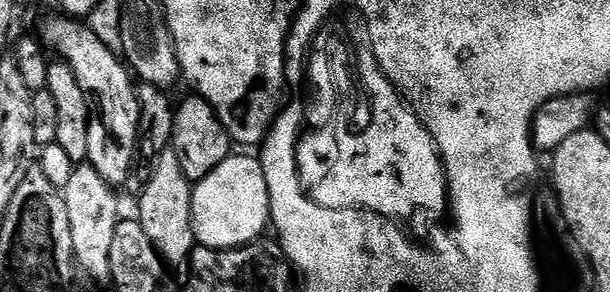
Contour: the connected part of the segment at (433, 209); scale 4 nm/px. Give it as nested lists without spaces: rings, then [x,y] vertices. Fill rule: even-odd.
[[[386,81],[378,85],[382,87],[380,97],[388,99],[378,99],[378,125],[372,123],[372,127],[364,131],[364,163],[356,163],[356,167],[344,167],[344,163],[337,164],[333,171],[321,178],[323,180],[310,194],[320,207],[335,211],[373,211],[376,215],[393,221],[412,219],[411,230],[420,231],[423,227],[438,222],[443,215],[445,218],[449,210],[448,179],[444,175],[444,160],[440,158],[440,150],[436,148],[432,135],[421,125],[420,118],[412,112],[411,107],[405,104],[403,98],[390,99],[394,97],[394,93],[390,93]]]

